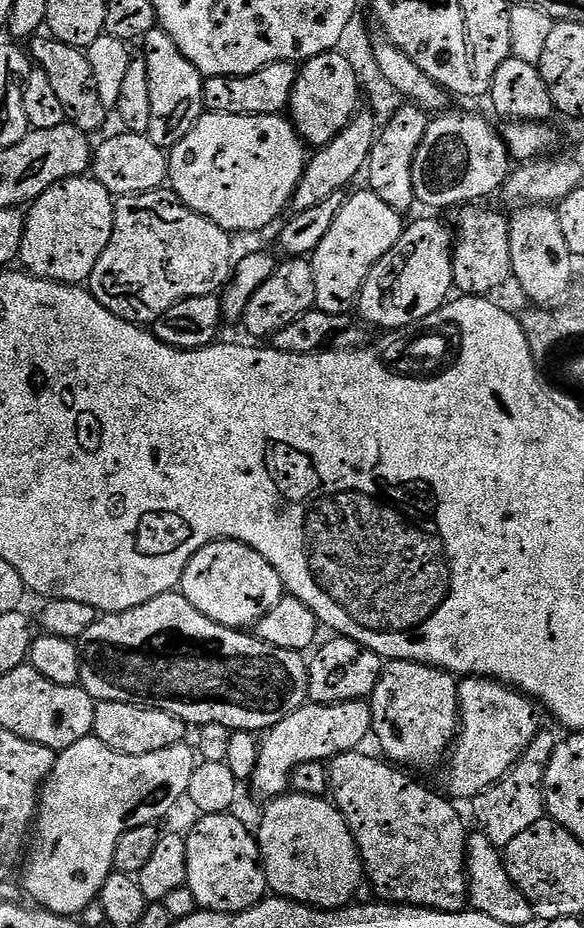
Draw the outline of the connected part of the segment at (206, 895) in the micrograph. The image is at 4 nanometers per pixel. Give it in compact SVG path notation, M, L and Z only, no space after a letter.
M204 814L199 817L200 821L193 826L189 832L186 832L186 878L188 883L186 887L190 890L190 894L194 894L196 899L197 909L206 912L245 912L246 909L252 908L255 904L260 903L269 895L270 889L268 887L268 879L264 877L264 866L260 858L260 846L257 837L239 820L238 817L232 816L233 814Z

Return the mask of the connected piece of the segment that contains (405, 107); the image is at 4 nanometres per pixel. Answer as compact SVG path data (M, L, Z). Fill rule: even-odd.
M404 102L399 110L376 133L376 141L372 143L372 149L368 155L366 165L366 177L368 176L367 187L386 206L390 206L395 212L407 213L407 208L411 204L417 203L414 194L414 180L412 178L412 166L414 164L414 154L418 152L418 146L422 142L422 134L426 134L430 116L423 108L416 104Z

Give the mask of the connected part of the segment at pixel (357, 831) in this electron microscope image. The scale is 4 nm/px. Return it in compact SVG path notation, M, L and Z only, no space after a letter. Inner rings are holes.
M364 750L355 752L339 752L332 757L327 765L328 787L330 789L330 799L335 804L337 810L344 816L344 821L348 824L348 829L352 831L352 836L356 839L356 849L360 852L360 858L366 873L366 880L372 883L372 888L377 892L381 901L389 904L407 904L414 908L433 908L436 912L463 912L468 904L468 873L466 871L466 857L468 855L469 833L464 832L464 824L460 821L460 812L451 804L453 801L447 795L439 796L436 792L431 792L424 784L419 784L416 780L411 780L407 776L407 771L385 762L383 759L375 760L372 756L367 756Z

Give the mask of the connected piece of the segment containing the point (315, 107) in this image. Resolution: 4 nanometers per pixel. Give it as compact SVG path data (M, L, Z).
M323 52L320 56L303 61L296 73L286 108L288 112L292 111L292 125L305 145L323 146L330 143L353 115L357 107L356 94L358 96L360 91L360 81L351 69L350 62L339 52Z

